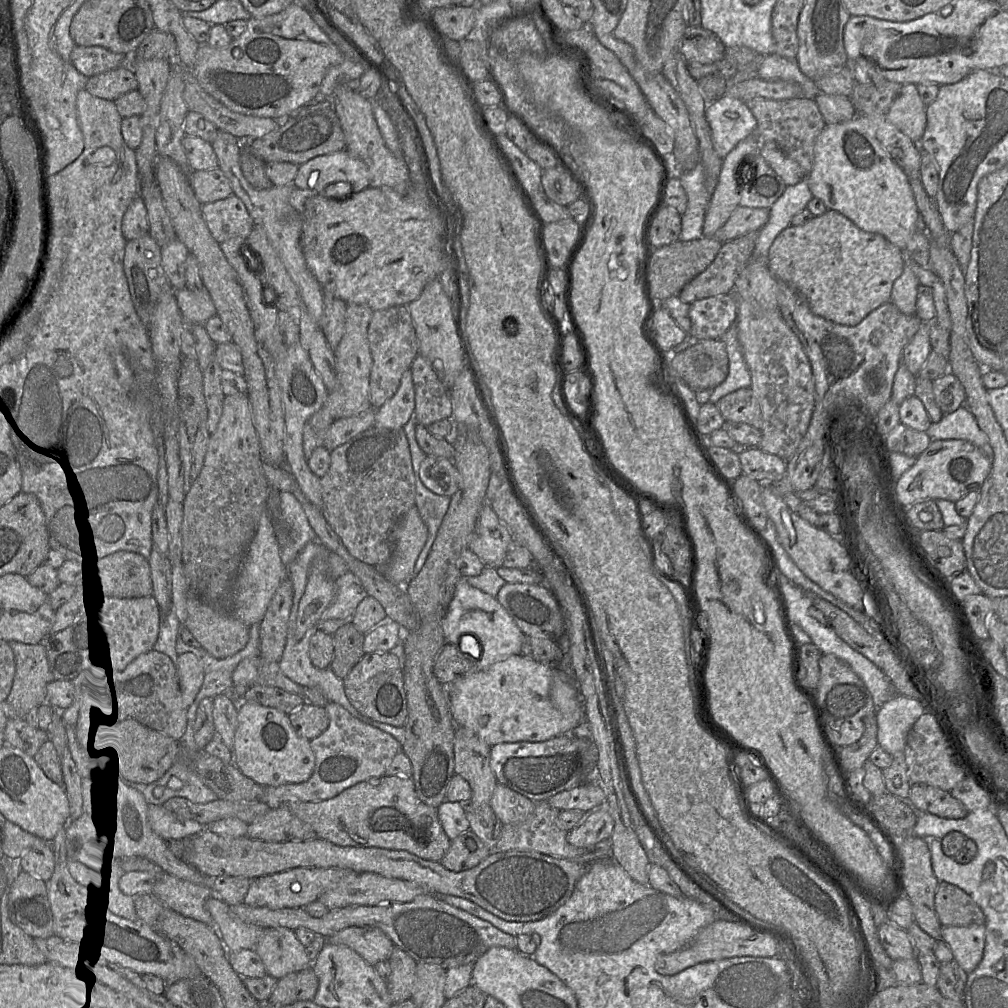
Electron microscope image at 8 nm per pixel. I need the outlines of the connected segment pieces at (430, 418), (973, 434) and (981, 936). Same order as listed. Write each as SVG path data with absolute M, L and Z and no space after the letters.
M418 354L410 369L415 390L416 421L427 427L436 421L450 419L450 390L439 380L430 362Z
M967 405L945 414L937 423L931 423L926 434L932 440L965 440L978 448L991 462L994 452L986 434L979 428Z
M985 925L942 926L941 929L941 939L967 974L973 972L983 958L985 937Z

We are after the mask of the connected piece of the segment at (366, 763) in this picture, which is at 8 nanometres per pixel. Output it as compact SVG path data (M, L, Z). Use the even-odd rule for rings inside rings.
M335 702L327 703L324 708L329 725L321 735L310 740L315 755L315 766L310 778L296 784L266 786L260 801L271 807L286 805L290 801L328 800L359 782L374 781L386 775L388 765L402 750L402 745L384 731L358 720Z

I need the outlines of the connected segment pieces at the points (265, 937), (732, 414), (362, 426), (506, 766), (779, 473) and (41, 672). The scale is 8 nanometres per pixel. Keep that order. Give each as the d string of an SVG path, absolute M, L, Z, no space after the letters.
M265 928L254 951L261 958L267 975L277 980L312 964L306 955L305 946L288 928Z
M750 387L727 394L716 403L716 406L726 422L746 423L762 429L762 412Z
M372 407L356 416L334 420L322 440L322 446L331 452L359 433L368 430L374 425L375 412L376 409Z
M586 732L543 742L504 742L491 746L490 765L500 783L530 800L543 801L583 783L598 781L598 750Z
M750 447L739 454L739 459L743 474L763 485L784 479L787 473L787 461L760 447Z
M8 642L15 656L15 677L6 700L11 716L24 718L34 707L46 702L46 686L53 681L44 643Z

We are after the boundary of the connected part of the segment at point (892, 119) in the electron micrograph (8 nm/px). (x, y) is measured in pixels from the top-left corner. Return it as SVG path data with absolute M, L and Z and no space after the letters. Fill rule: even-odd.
M905 84L893 101L886 119L914 144L920 142L926 127L926 106L915 84Z

